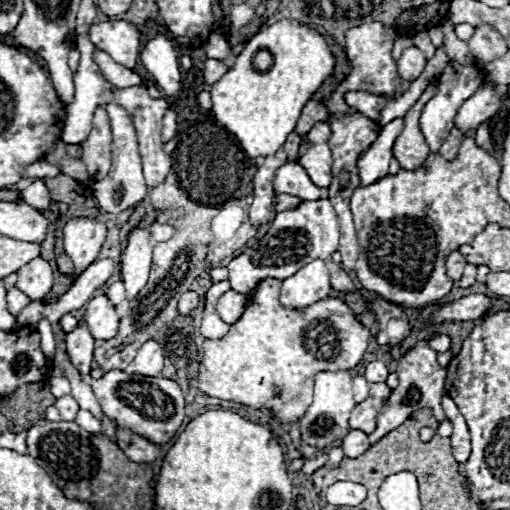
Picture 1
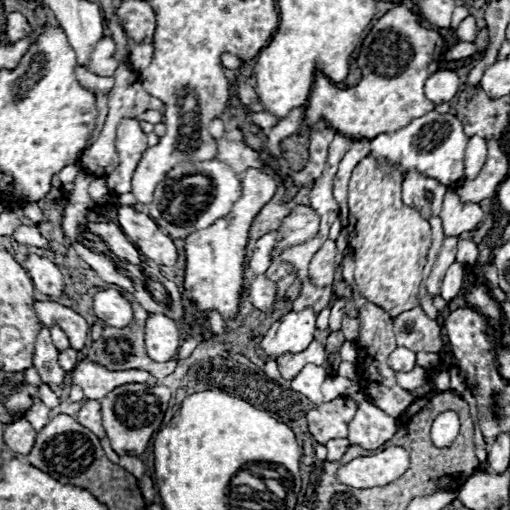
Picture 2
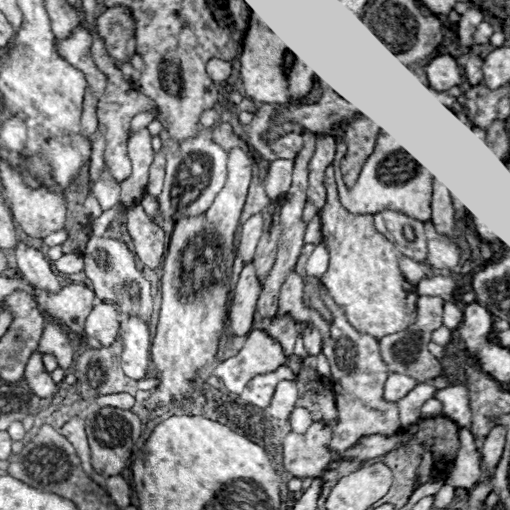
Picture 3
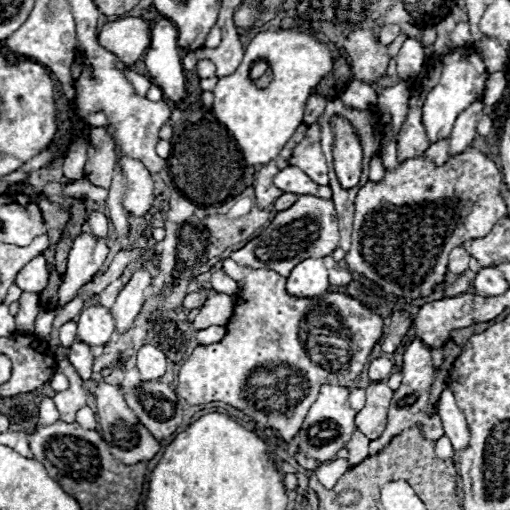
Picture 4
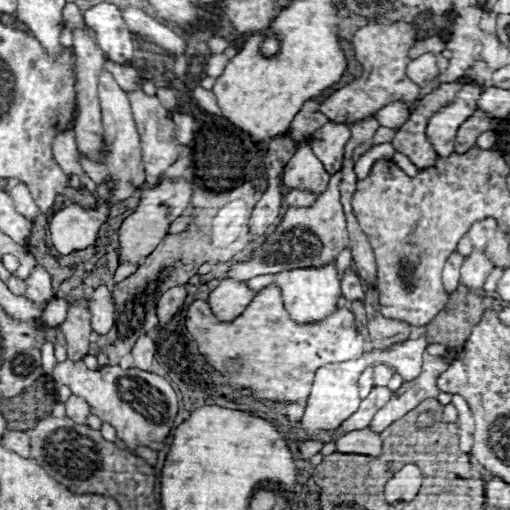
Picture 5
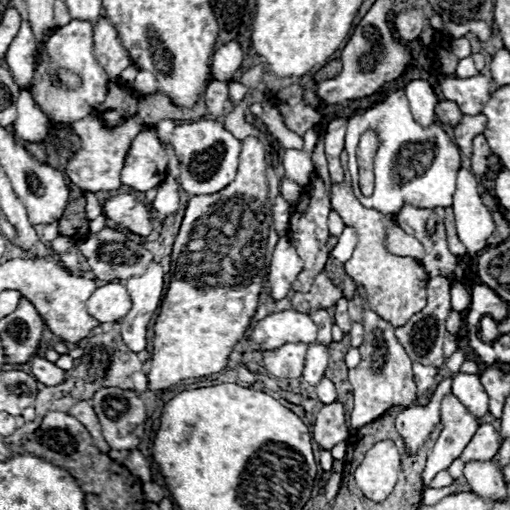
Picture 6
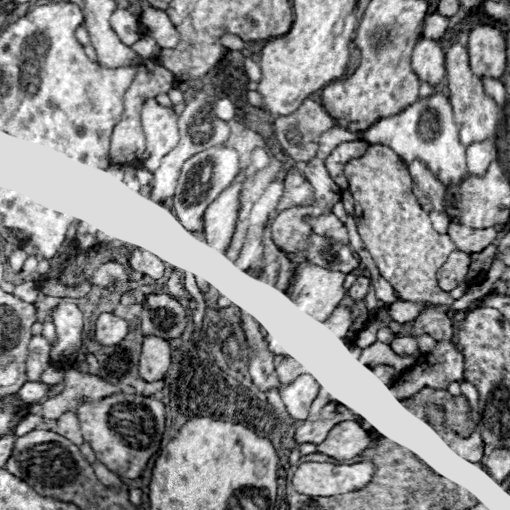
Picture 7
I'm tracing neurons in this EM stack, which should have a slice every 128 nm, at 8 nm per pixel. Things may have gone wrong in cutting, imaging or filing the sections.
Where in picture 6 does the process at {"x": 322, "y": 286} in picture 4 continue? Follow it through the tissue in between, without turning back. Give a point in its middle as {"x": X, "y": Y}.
{"x": 293, "y": 325}

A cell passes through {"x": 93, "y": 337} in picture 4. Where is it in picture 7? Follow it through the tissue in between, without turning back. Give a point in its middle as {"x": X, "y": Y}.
{"x": 110, "y": 331}

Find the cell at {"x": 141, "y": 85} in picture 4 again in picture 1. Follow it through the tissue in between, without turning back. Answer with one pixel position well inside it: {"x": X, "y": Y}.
{"x": 121, "y": 76}

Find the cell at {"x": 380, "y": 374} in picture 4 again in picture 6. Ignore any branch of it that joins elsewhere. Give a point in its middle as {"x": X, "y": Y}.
{"x": 426, "y": 377}

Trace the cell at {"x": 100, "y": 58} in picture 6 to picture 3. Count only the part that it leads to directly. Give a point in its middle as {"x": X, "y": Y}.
{"x": 116, "y": 25}

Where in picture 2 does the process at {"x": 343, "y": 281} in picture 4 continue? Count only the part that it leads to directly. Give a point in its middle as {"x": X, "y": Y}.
{"x": 339, "y": 310}

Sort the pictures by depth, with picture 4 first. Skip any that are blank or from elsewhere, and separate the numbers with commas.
4, 1, 5, 7, 2, 3, 6

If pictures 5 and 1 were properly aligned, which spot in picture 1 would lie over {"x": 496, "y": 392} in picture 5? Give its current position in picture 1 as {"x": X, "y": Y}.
{"x": 495, "y": 393}

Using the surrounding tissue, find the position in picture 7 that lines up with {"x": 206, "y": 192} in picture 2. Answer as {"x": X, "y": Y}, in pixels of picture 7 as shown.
{"x": 219, "y": 163}

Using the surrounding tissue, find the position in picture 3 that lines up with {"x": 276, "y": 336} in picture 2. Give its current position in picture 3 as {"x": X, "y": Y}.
{"x": 247, "y": 359}

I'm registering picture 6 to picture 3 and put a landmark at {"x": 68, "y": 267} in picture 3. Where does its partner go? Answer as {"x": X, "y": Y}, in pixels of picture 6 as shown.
{"x": 67, "y": 256}

